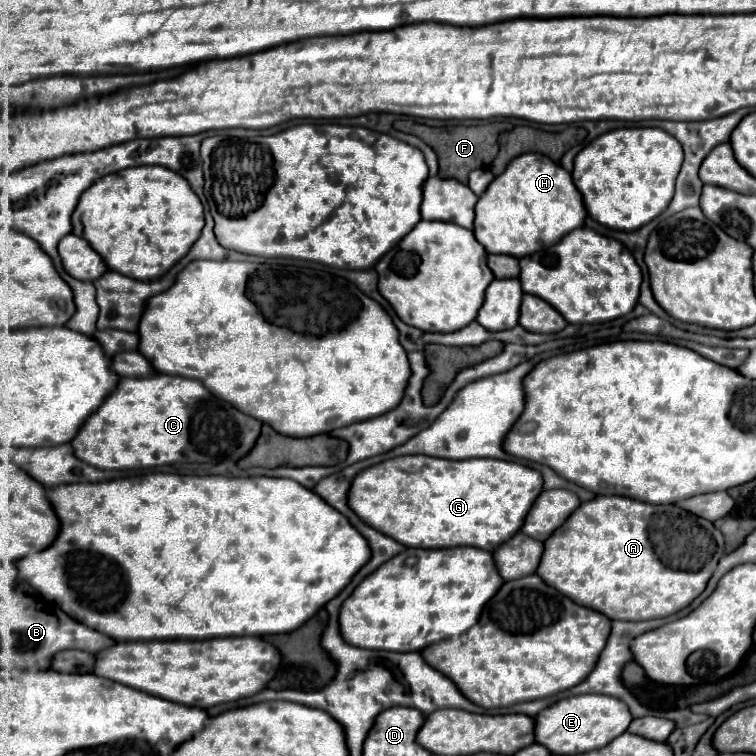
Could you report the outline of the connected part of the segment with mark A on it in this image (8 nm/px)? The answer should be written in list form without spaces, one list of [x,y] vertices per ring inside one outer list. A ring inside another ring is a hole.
[[[594,497],[590,501],[584,501],[568,519],[562,527],[556,529],[556,533],[544,541],[544,553],[540,559],[540,565],[536,569],[536,573],[540,575],[540,579],[544,579],[544,583],[548,583],[550,587],[554,587],[556,591],[560,591],[562,595],[568,595],[574,603],[580,603],[584,607],[590,607],[594,611],[600,611],[602,615],[606,615],[608,619],[628,619],[628,621],[640,621],[640,619],[656,619],[656,617],[668,617],[678,613],[680,609],[688,607],[704,589],[708,579],[714,573],[716,563],[720,561],[720,557],[724,555],[724,539],[722,533],[706,519],[700,519],[696,515],[688,515],[688,511],[680,509],[678,505],[650,505],[650,503],[640,503],[628,497]]]

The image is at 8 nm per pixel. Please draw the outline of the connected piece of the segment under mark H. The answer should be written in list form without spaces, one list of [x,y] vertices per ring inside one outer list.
[[[524,153],[514,157],[502,175],[498,175],[476,203],[474,237],[488,253],[504,253],[512,257],[532,255],[544,247],[558,243],[568,231],[582,227],[586,209],[580,191],[572,183],[570,173],[540,153]]]

